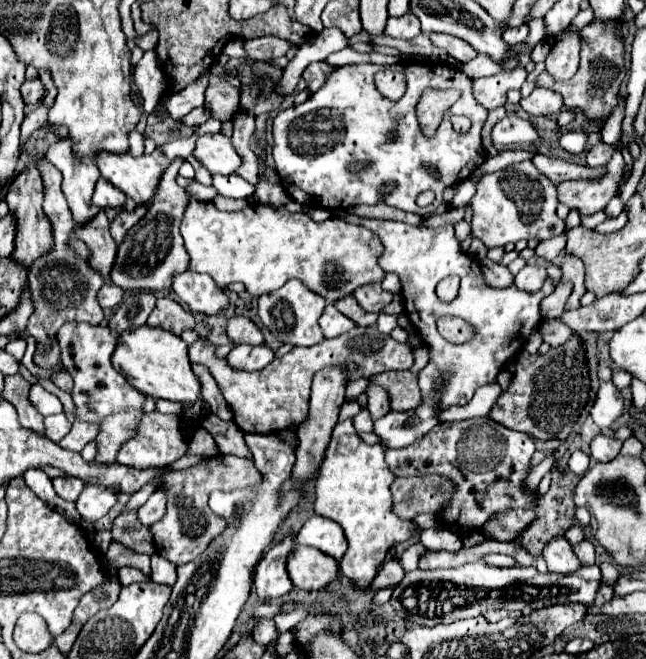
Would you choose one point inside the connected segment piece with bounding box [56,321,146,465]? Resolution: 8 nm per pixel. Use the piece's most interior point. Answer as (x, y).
(102, 395)

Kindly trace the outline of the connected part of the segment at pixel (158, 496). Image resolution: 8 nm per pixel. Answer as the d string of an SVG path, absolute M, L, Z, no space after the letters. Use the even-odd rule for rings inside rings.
M158 487L156 493L138 509L138 519L142 525L152 525L164 513L166 513L166 489Z

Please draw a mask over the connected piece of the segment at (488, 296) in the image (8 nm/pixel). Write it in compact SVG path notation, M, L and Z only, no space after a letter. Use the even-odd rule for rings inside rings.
M332 211L332 215L346 223L364 225L380 237L384 251L378 263L382 269L398 273L402 283L404 309L412 323L412 329L424 337L424 343L432 351L430 363L420 371L418 379L422 389L422 405L404 413L390 411L386 417L374 421L374 433L382 439L382 443L386 447L400 449L422 439L434 425L438 425L438 411L450 405L466 405L480 385L496 381L500 367L504 367L506 361L512 359L520 347L524 347L528 333L540 327L540 301L554 291L554 285L552 279L546 279L544 287L536 293L520 291L514 285L506 289L488 287L484 283L478 261L460 253L458 241L454 237L454 225L444 225L438 229L420 229L396 221L364 219L352 215L350 211ZM448 275L458 275L462 283L456 299L444 303L436 297L434 289L438 281ZM446 315L461 317L472 323L476 327L476 337L464 345L448 343L436 329L436 321Z

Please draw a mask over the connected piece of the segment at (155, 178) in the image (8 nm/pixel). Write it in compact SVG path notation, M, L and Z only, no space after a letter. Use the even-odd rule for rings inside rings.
M208 119L206 123L198 125L198 129L192 133L192 137L188 139L178 139L178 141L170 141L170 143L164 143L160 147L154 149L152 155L140 155L140 157L132 157L130 151L128 153L108 153L108 151L98 151L94 155L94 161L102 173L102 177L106 177L112 185L116 185L120 191L124 191L126 195L130 195L138 205L142 203L152 203L152 197L158 189L158 183L160 183L160 173L166 171L166 167L170 165L170 161L174 161L176 157L190 157L194 153L194 145L196 145L196 139L206 135L206 133L218 133L220 131L220 121L218 119Z

